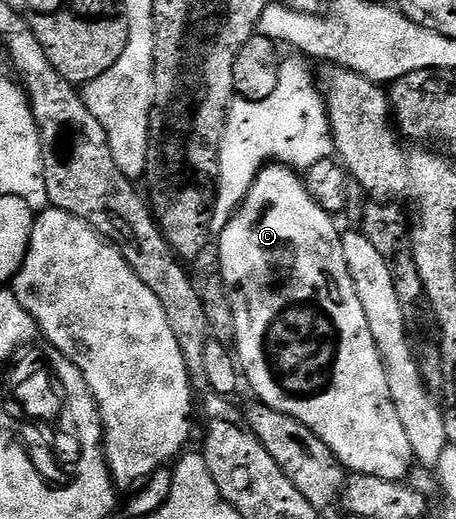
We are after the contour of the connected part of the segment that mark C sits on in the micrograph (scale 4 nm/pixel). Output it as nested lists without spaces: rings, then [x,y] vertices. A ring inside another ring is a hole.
[[[272,163],[270,166],[260,172],[258,178],[253,182],[253,186],[249,190],[249,194],[243,199],[238,210],[235,211],[234,216],[225,226],[223,232],[218,233],[217,244],[219,240],[219,268],[218,271],[223,277],[223,284],[227,287],[227,297],[233,306],[233,322],[235,323],[235,343],[233,345],[234,351],[237,353],[237,363],[241,369],[242,375],[251,383],[251,388],[255,391],[254,399],[260,404],[269,406],[273,410],[277,410],[281,414],[285,414],[289,418],[297,418],[297,422],[304,424],[309,430],[313,430],[313,434],[317,434],[317,438],[321,438],[329,446],[329,450],[333,450],[333,454],[339,459],[340,464],[348,473],[360,472],[361,474],[373,474],[377,478],[385,478],[386,480],[398,480],[400,482],[408,479],[411,468],[413,469],[413,457],[411,454],[411,447],[409,446],[409,438],[405,434],[404,428],[401,426],[401,418],[397,418],[397,410],[393,406],[393,398],[389,398],[389,386],[385,378],[385,366],[381,362],[381,354],[377,350],[377,342],[373,342],[373,333],[369,330],[369,321],[365,318],[365,310],[361,310],[361,298],[357,298],[357,290],[353,278],[349,274],[349,266],[345,258],[345,250],[343,249],[343,237],[341,235],[341,228],[334,224],[332,213],[321,210],[321,206],[317,206],[317,202],[313,202],[313,198],[309,198],[307,187],[304,186],[298,171],[292,170],[282,164]]]

